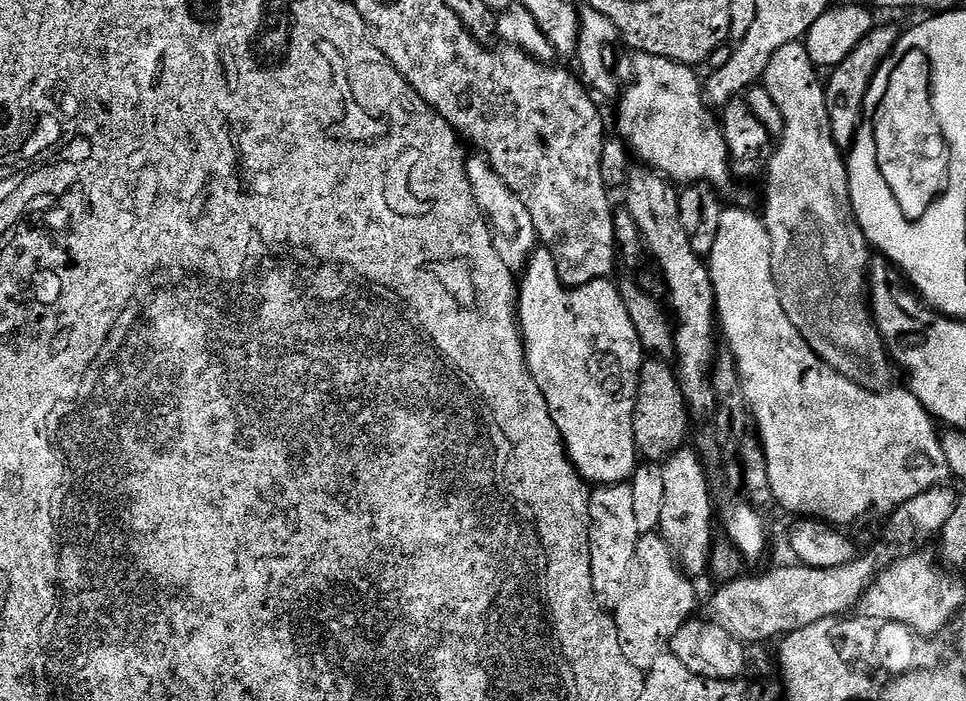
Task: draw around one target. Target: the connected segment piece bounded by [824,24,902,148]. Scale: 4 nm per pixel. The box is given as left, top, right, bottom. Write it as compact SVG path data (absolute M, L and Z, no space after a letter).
M890 24L875 25L854 51L847 55L838 67L831 69L830 78L827 77L825 81L824 97L826 98L826 110L830 117L832 137L835 144L841 148L851 147L862 119L865 94L868 93L873 74L880 68L881 62L892 52L901 35L901 29L898 30Z

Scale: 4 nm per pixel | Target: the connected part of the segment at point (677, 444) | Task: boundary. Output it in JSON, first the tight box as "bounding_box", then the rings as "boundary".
{"bounding_box":[634,358,690,462],"boundary":[[[659,358],[645,359],[640,371],[638,394],[636,395],[636,417],[634,438],[639,455],[648,462],[663,462],[670,454],[685,447],[688,436],[690,409],[684,401],[680,378],[669,361]]]}

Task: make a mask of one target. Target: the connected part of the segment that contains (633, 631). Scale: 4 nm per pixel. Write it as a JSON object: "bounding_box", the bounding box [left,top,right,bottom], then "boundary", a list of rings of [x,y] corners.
{"bounding_box":[614,534,696,670],"boundary":[[[659,534],[641,535],[634,554],[634,562],[630,566],[628,582],[624,586],[624,594],[615,605],[616,612],[614,611],[622,654],[626,654],[626,658],[634,662],[634,666],[642,670],[651,668],[659,656],[669,651],[674,634],[678,634],[678,630],[682,630],[682,626],[693,619],[695,612],[692,611],[696,608],[696,588],[691,583],[695,584],[680,567],[676,555],[673,554],[670,545],[664,541],[663,536]]]}

